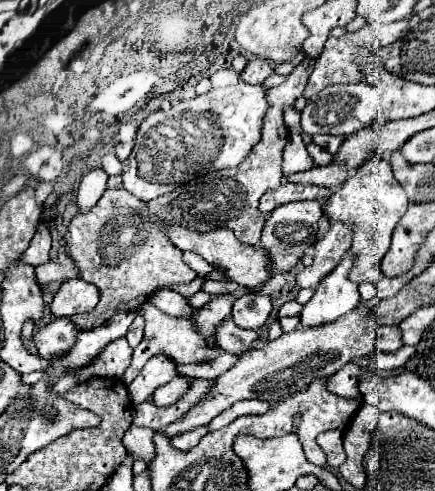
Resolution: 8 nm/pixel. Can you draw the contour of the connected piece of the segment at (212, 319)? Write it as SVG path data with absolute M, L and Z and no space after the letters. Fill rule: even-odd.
M238 286L230 296L224 296L224 298L220 298L220 300L214 300L214 302L210 302L208 306L204 306L204 308L194 316L198 332L200 332L202 336L206 336L206 338L212 338L212 336L214 336L214 328L216 328L224 318L230 316L232 302L248 292L248 287Z

